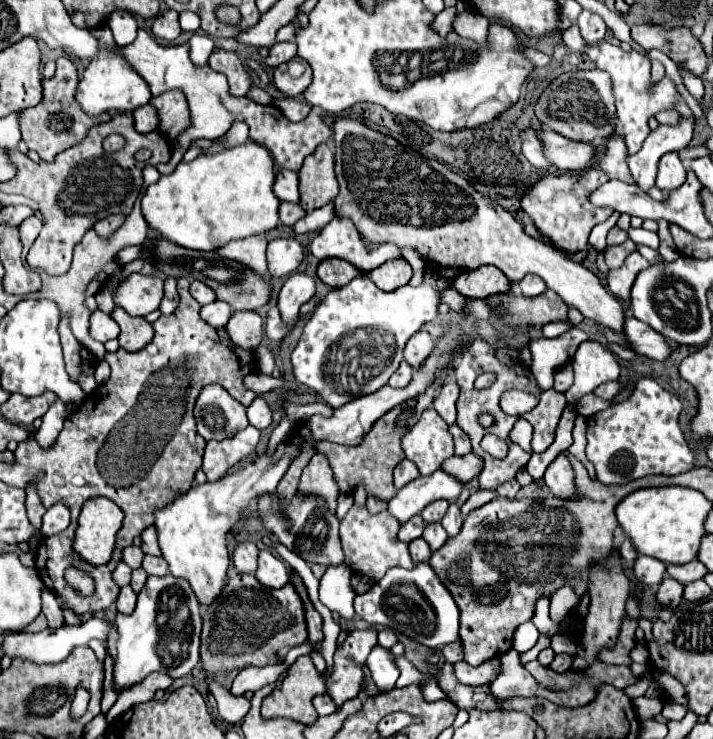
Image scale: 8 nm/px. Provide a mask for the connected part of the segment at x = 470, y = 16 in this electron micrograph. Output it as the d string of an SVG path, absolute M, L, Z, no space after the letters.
M464 9L460 15L454 17L454 31L462 37L474 39L480 45L486 45L488 35L488 19L472 9Z

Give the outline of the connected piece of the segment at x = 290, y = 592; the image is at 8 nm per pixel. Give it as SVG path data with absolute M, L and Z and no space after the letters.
M236 575L228 579L220 599L204 613L200 661L210 673L232 671L242 665L266 667L282 663L286 653L304 641L304 605L292 583L282 589L268 589L260 585L254 575Z

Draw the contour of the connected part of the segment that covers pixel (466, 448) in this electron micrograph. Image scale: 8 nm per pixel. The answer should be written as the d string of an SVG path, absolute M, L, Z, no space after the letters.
M450 425L450 433L454 435L454 445L456 445L456 453L458 455L464 455L464 453L470 453L472 451L472 445L470 445L468 435L458 425Z

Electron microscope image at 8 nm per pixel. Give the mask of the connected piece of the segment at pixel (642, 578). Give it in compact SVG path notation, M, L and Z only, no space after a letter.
M640 555L634 563L634 577L644 585L650 585L650 587L658 585L664 579L664 575L666 575L666 565L658 559Z

